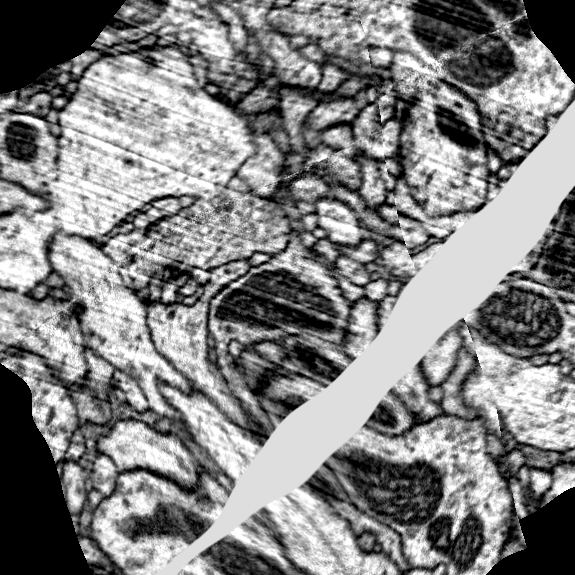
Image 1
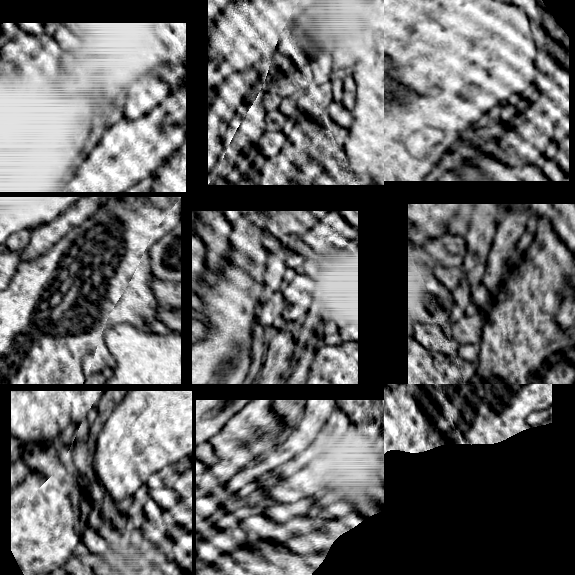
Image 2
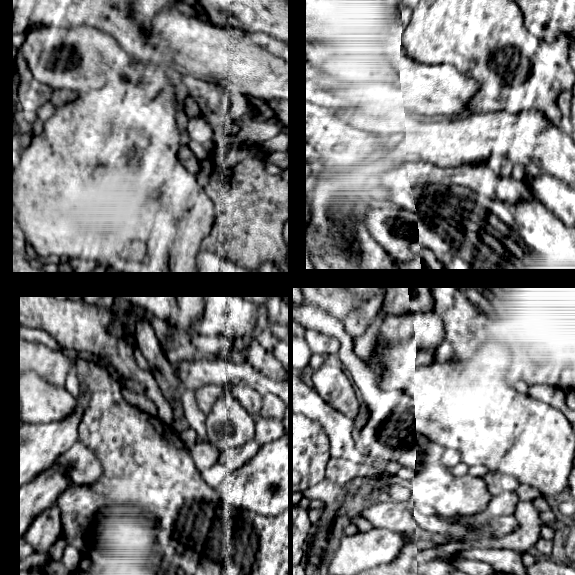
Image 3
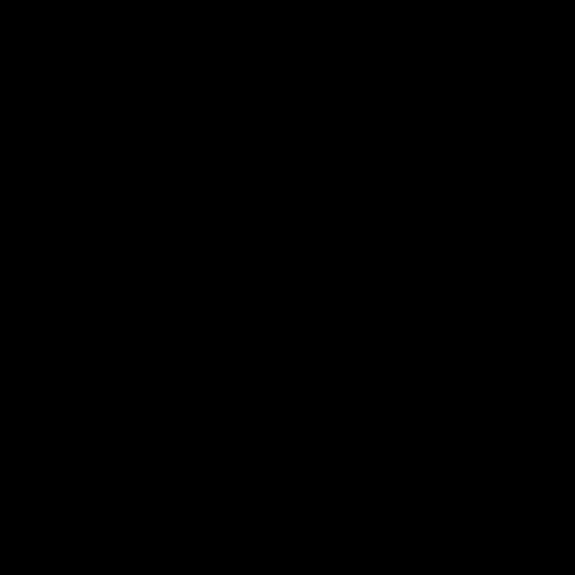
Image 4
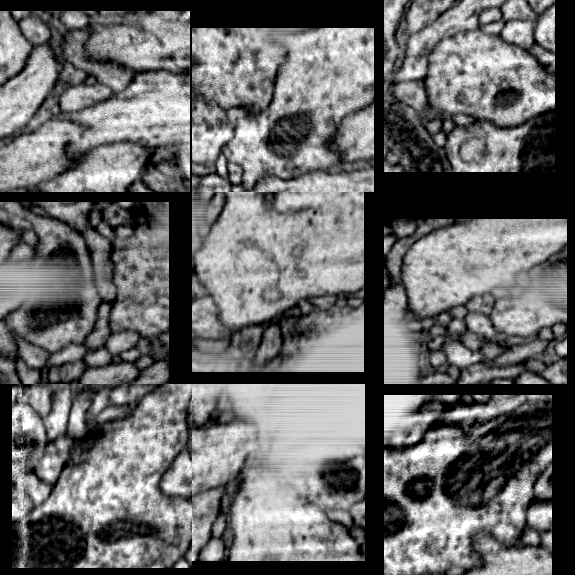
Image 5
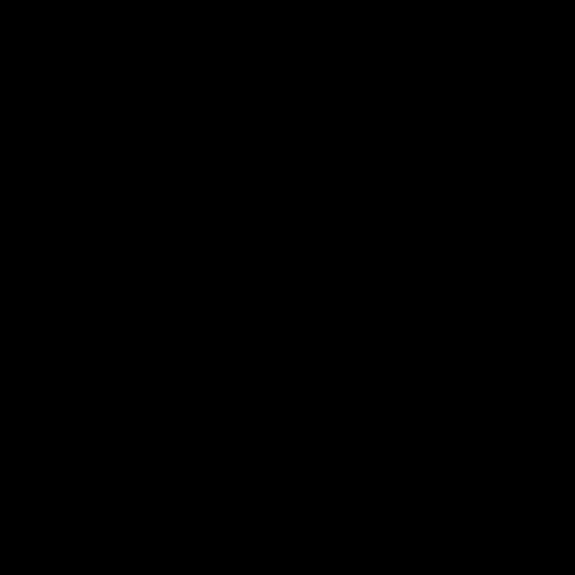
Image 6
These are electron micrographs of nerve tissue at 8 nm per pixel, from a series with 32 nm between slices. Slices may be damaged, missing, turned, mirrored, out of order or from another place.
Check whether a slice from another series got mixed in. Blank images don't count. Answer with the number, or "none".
none

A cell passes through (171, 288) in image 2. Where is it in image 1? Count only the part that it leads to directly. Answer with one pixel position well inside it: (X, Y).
(408, 384)

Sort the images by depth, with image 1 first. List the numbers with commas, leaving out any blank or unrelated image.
1, 5, 3, 2

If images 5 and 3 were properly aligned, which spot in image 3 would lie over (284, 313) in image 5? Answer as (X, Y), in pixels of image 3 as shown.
(130, 303)

